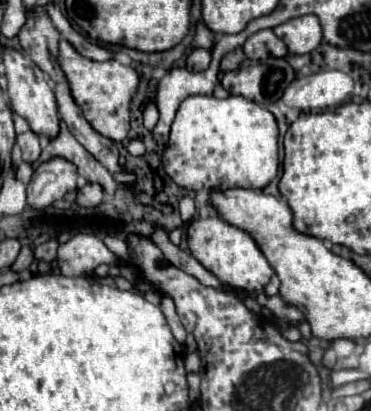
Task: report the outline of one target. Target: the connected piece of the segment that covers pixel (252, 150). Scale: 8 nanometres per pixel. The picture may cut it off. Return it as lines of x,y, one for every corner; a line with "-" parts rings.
187,97
171,125
171,137
163,155
163,167
167,175
183,189
263,189
277,175
279,167
277,121
271,111
245,97

